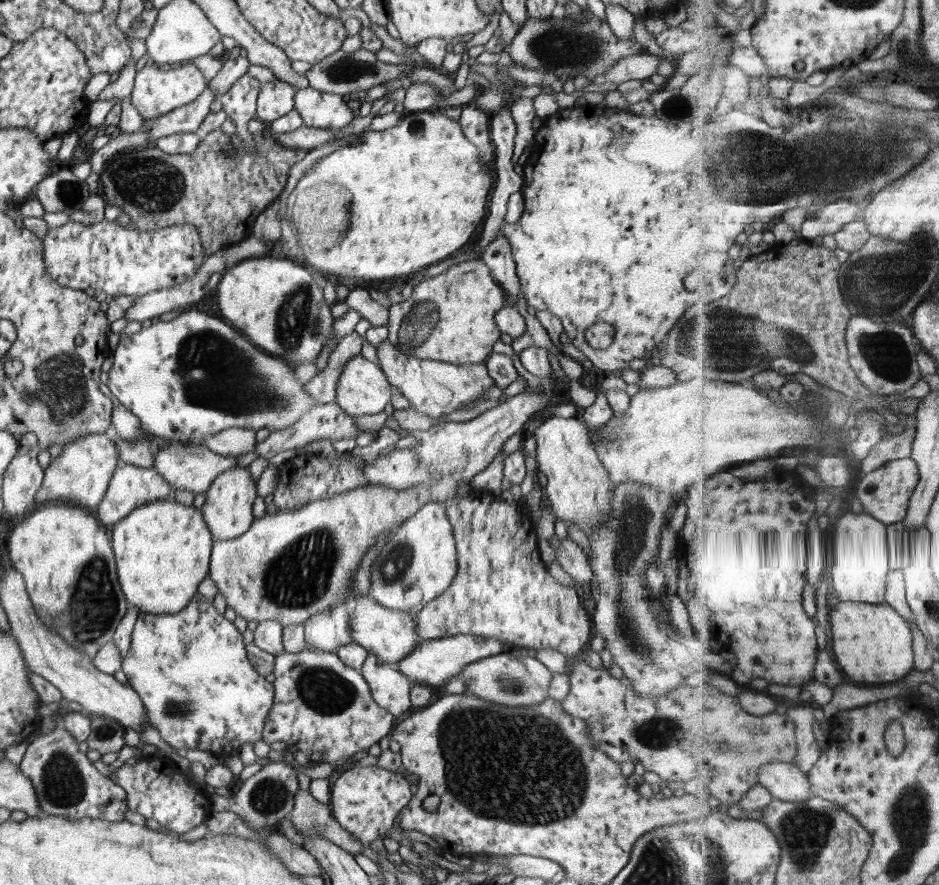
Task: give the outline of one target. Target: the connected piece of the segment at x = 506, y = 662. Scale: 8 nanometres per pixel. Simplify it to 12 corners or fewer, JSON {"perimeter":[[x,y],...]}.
{"perimeter":[[510,651],[467,664],[458,675],[472,695],[536,706],[553,672]]}

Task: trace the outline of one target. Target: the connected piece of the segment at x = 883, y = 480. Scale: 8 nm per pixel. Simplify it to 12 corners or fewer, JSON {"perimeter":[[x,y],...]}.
{"perimeter":[[913,457],[865,474],[868,512],[894,524],[909,515],[921,483]]}

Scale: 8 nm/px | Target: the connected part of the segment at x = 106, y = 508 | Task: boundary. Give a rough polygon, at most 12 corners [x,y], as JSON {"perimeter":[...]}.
{"perimeter":[[119,461],[92,512],[113,526],[137,506],[173,498],[154,468]]}

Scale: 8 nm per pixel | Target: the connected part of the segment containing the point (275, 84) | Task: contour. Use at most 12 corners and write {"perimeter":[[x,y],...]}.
{"perimeter":[[263,84],[256,119],[265,124],[294,110],[296,90]]}

